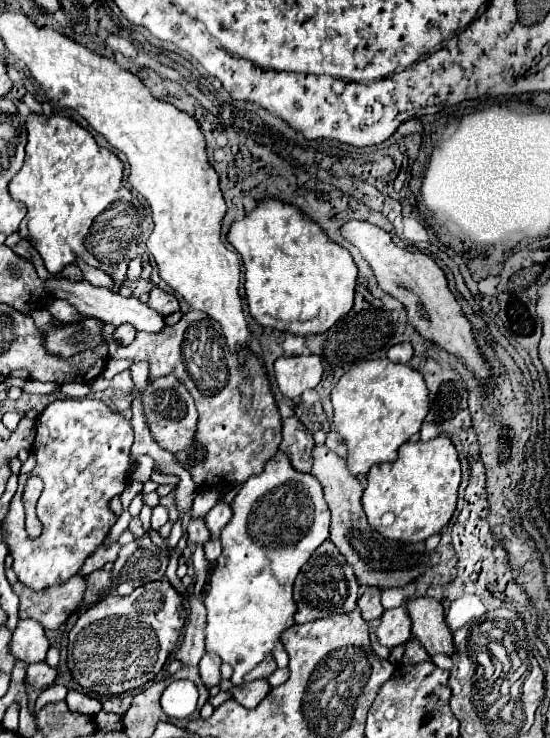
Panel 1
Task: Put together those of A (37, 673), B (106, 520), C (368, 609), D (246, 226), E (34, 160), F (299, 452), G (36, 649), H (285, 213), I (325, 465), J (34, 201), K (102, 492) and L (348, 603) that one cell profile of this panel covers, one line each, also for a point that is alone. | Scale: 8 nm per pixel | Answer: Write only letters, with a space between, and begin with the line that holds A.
A
B K
C
D H
E J
F
G
I
L

